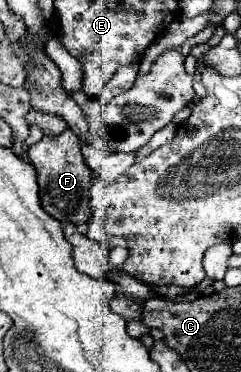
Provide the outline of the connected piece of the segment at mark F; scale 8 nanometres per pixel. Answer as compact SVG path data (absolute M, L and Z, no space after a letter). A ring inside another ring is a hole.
M72 129L58 133L56 137L44 135L38 143L28 149L28 159L36 169L38 187L40 187L40 203L46 213L56 217L58 221L70 221L74 225L86 223L90 219L90 183L92 171L84 161L82 145L78 135Z

